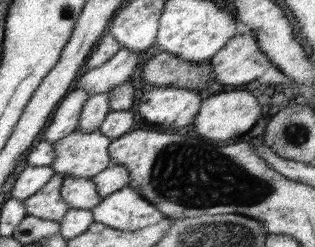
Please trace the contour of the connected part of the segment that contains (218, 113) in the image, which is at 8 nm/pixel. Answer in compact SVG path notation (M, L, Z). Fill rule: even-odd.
M245 90L204 96L193 124L197 132L211 140L227 140L249 132L261 116L259 100Z

